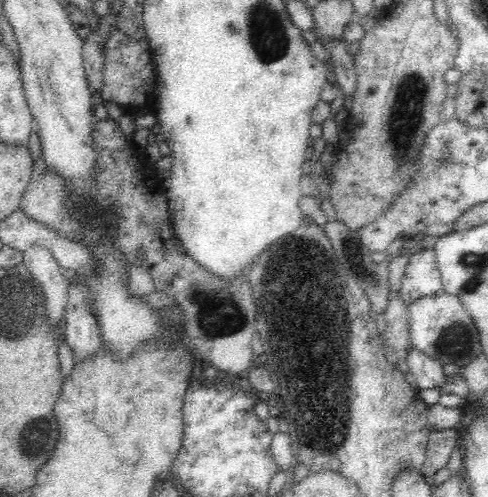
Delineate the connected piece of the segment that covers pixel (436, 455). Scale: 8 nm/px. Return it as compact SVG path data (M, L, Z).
M461 428L430 430L421 473L431 480L441 468L446 467L451 452L460 442Z

